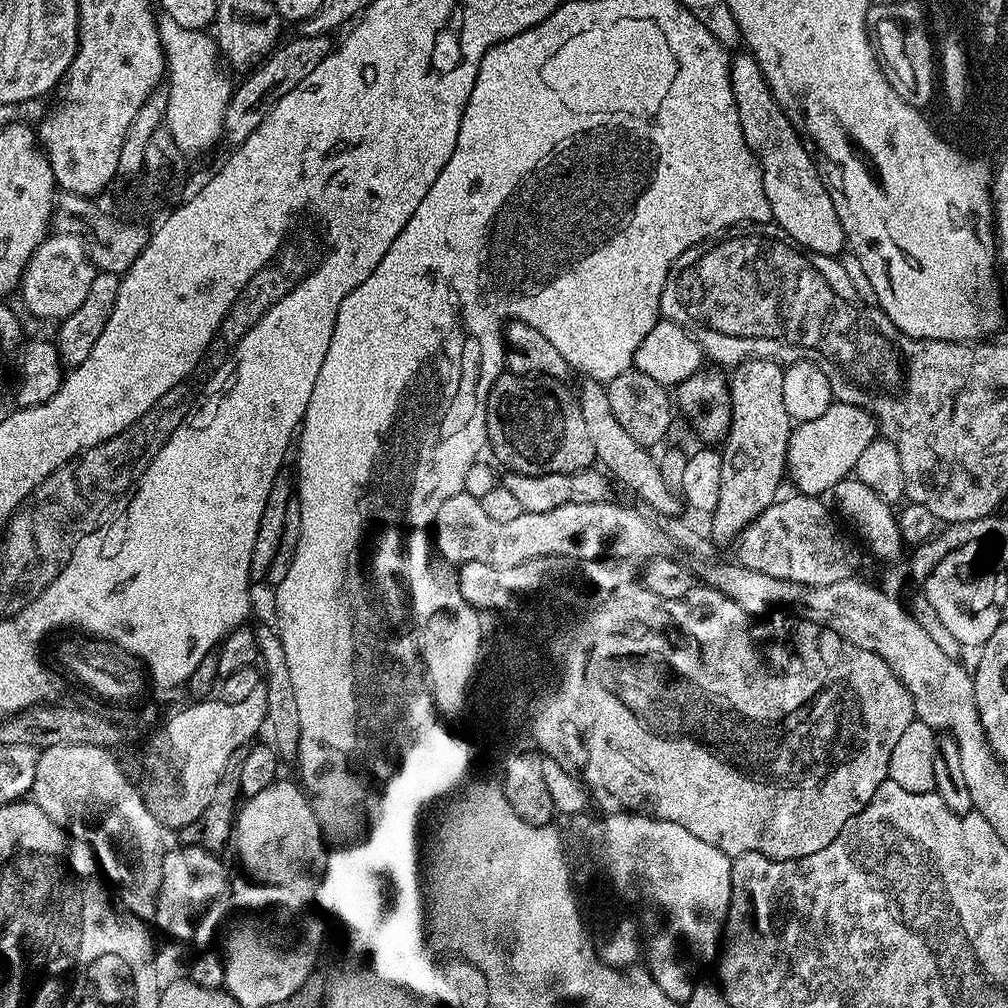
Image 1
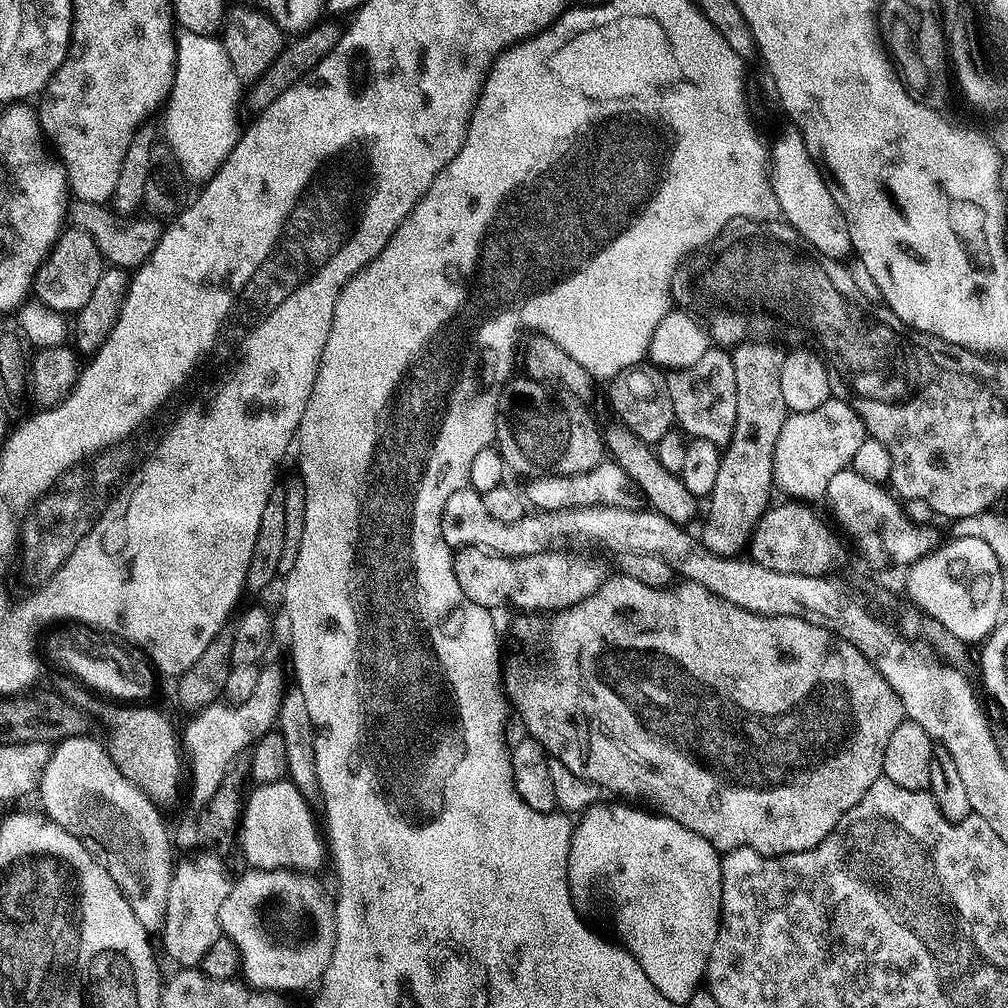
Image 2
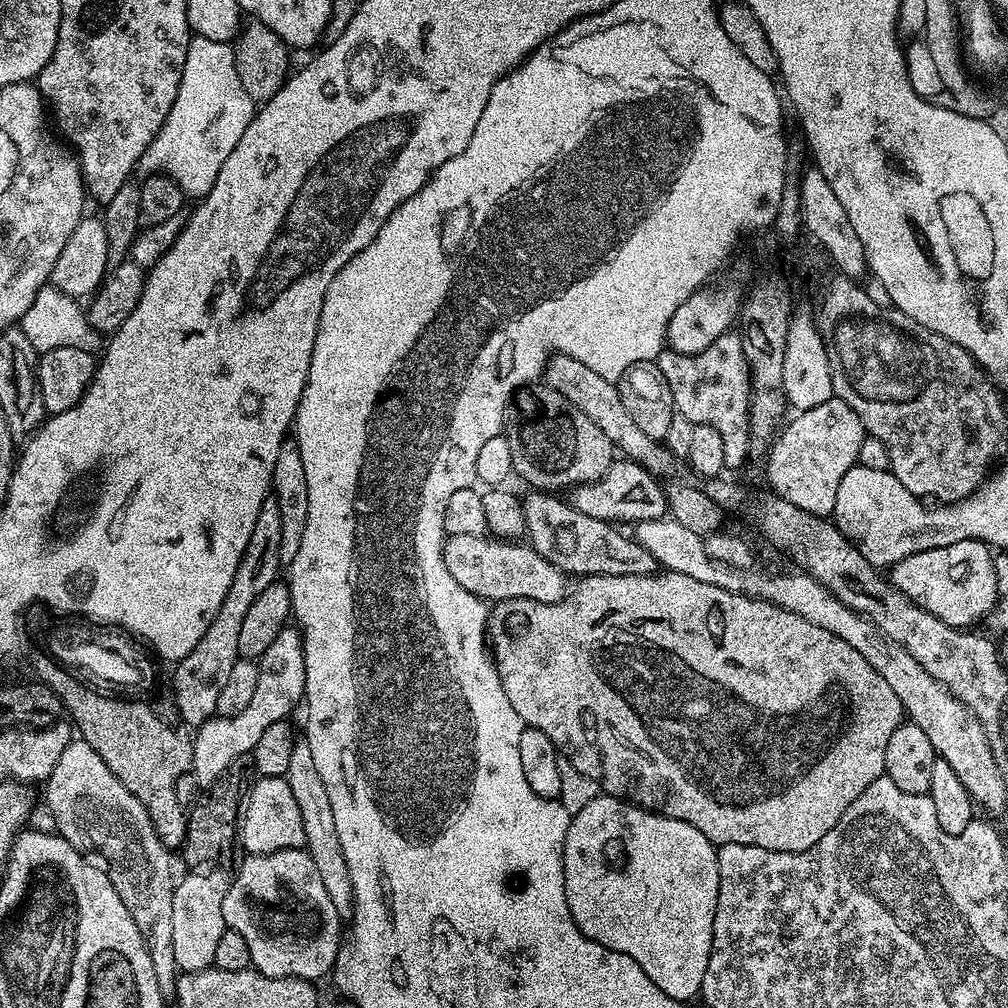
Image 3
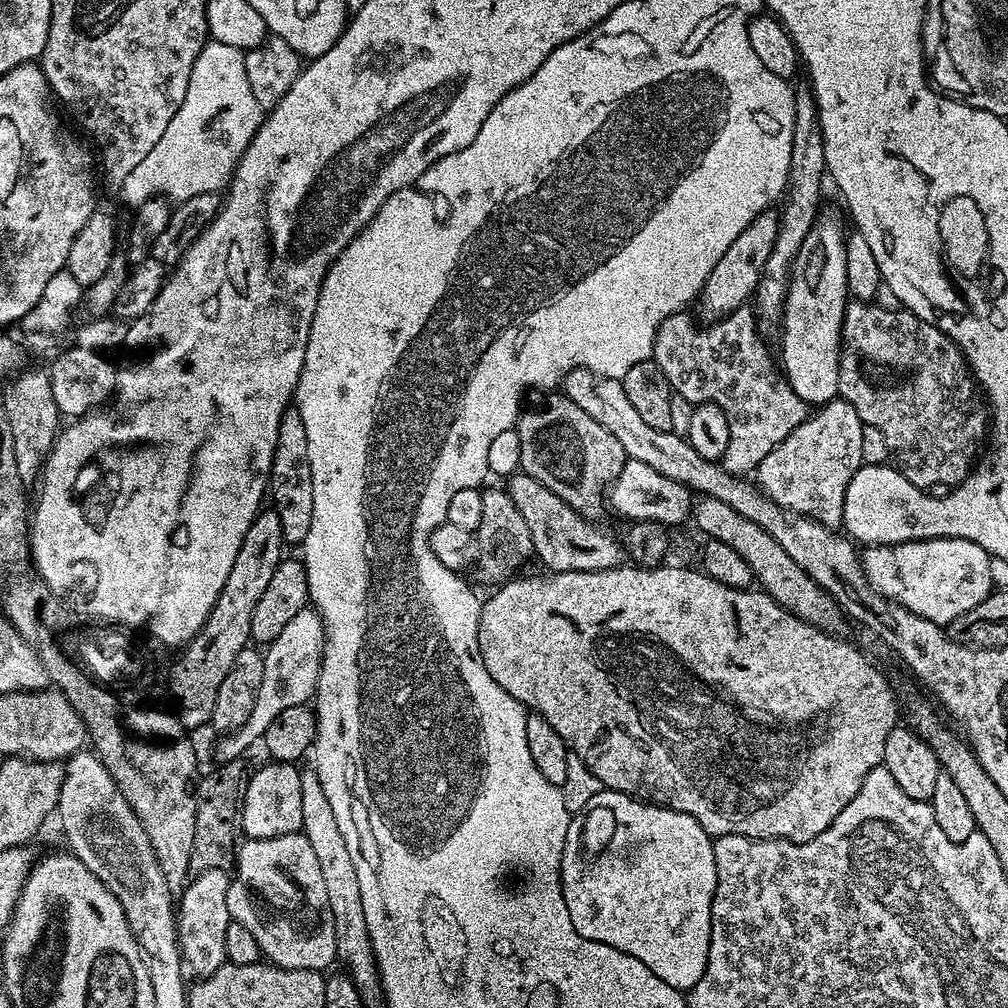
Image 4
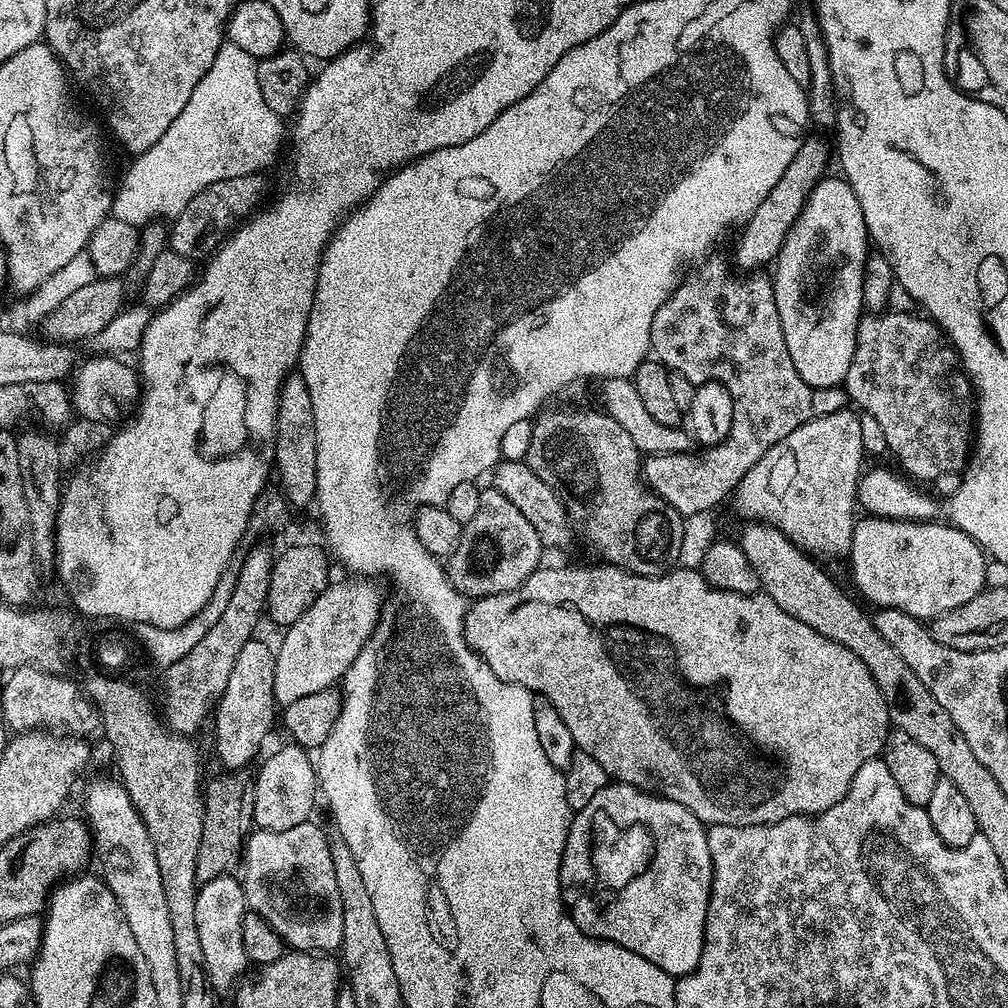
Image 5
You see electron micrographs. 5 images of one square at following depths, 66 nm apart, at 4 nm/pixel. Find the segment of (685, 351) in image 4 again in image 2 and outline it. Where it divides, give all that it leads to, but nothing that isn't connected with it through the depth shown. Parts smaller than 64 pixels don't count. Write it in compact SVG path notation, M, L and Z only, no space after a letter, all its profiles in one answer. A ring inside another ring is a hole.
M719 346L709 347L698 362L689 368L677 368L667 373L670 402L674 406L674 414L681 432L697 440L709 440L721 446L727 446L732 441L738 414L738 386L734 376L734 362L731 351Z

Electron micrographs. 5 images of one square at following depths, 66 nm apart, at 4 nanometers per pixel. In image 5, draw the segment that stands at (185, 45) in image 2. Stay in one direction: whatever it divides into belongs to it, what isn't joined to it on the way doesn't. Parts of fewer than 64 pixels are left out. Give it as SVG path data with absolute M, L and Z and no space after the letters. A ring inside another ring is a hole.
M227 42L221 44L218 54L214 58L214 62L206 74L202 78L202 82L198 82L198 86L194 86L194 94L190 94L190 102L186 102L182 114L178 114L178 118L174 118L174 122L170 122L170 130L166 130L166 134L150 146L148 150L137 155L129 166L128 173L121 180L118 180L118 187L114 192L114 215L122 222L130 222L137 226L143 226L155 221L157 218L175 218L182 214L182 210L186 210L186 202L190 202L190 198L194 198L194 194L198 194L206 186L214 186L214 182L222 182L226 178L238 178L239 176L249 175L252 164L252 156L272 156L276 152L276 147L286 140L286 124L280 113L270 110L270 106L266 106L266 98L262 98L262 90L258 90L258 74L256 73L257 57L246 54L246 50L241 50L239 46L234 46Z

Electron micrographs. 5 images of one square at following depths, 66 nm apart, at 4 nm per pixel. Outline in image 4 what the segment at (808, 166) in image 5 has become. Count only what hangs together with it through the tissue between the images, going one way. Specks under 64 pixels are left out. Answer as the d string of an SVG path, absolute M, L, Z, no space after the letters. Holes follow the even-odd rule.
M769 210L758 214L734 242L730 242L726 254L710 270L706 278L704 287L700 289L698 305L701 312L707 317L706 320L715 322L724 319L735 308L747 305L753 299L756 287L760 281L762 270L766 266L766 258L770 258L770 250L774 250L774 238L778 238L779 215L775 211Z

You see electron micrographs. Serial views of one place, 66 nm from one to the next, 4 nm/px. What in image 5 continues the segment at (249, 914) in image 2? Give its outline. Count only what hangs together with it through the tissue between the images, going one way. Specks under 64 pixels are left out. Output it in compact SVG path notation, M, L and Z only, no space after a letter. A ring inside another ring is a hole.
M315 822L290 826L290 830L266 830L261 828L253 831L247 837L242 857L242 887L244 890L244 903L247 911L256 912L265 923L276 932L280 939L289 949L297 952L308 952L313 954L332 954L339 949L342 942L342 904L338 898L338 884L334 882L334 862L332 861L332 849L329 837L324 837L324 832Z

